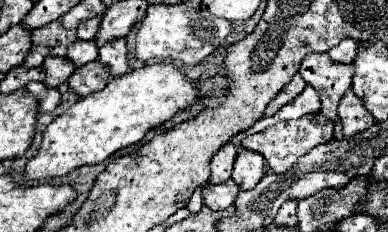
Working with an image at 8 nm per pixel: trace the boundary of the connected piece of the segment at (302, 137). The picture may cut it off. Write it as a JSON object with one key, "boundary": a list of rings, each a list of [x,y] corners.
{"boundary":[[[305,114],[297,120],[281,120],[281,122],[275,122],[273,126],[265,128],[263,132],[257,132],[253,136],[247,136],[241,146],[247,148],[247,150],[253,150],[253,152],[259,152],[267,164],[271,166],[271,170],[277,174],[285,174],[287,170],[293,168],[293,164],[305,154],[309,152],[311,148],[315,148],[317,144],[323,144],[325,140],[331,140],[334,136],[334,125],[327,116],[323,114]]]}

